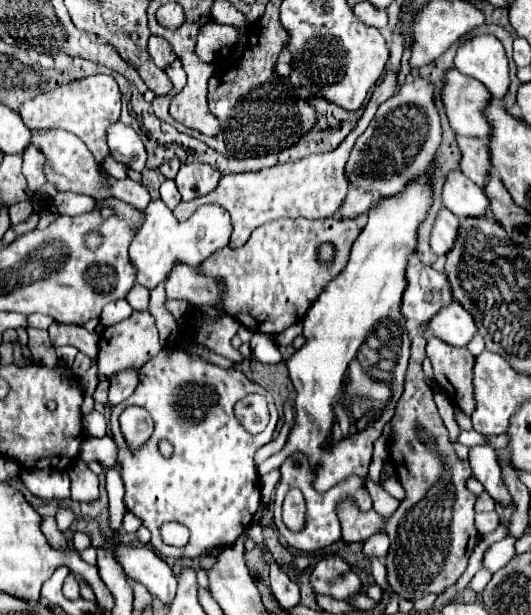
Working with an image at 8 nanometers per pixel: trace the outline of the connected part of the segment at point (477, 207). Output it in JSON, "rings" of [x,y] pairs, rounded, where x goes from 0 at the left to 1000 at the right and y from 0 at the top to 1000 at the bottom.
{"rings":[[[853,278],[834,304],[834,333],[861,353],[921,353],[921,324],[906,304],[883,298],[868,278]]]}

